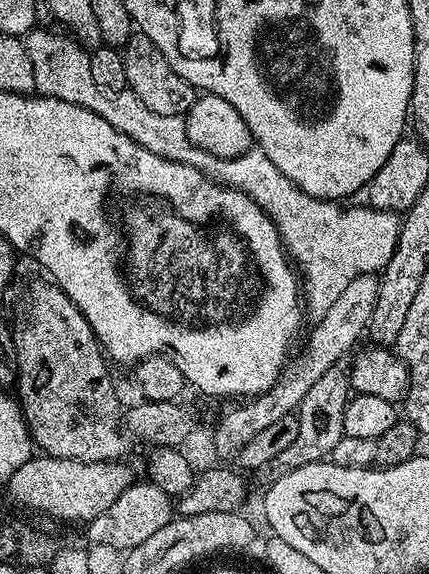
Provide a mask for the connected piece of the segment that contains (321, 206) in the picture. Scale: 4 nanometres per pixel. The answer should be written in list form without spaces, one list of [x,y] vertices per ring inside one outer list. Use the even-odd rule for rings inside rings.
[[[36,28],[23,38],[25,52],[29,52],[29,60],[33,60],[35,90],[42,97],[89,108],[97,112],[97,116],[109,120],[117,132],[141,144],[141,148],[149,148],[149,152],[155,152],[165,160],[189,164],[214,181],[248,194],[273,220],[290,261],[301,275],[306,309],[311,309],[315,316],[323,315],[333,300],[337,300],[337,296],[341,296],[341,292],[357,280],[357,276],[375,274],[387,265],[399,243],[401,218],[398,213],[372,210],[366,204],[342,210],[338,201],[309,196],[301,192],[301,188],[284,176],[277,164],[273,164],[273,160],[269,160],[269,156],[258,148],[246,150],[235,158],[213,156],[213,152],[207,152],[205,148],[197,148],[187,135],[187,124],[182,117],[160,116],[158,112],[152,112],[129,89],[120,94],[101,92],[101,88],[93,84],[93,76],[89,72],[90,53],[74,37],[55,30]]]

